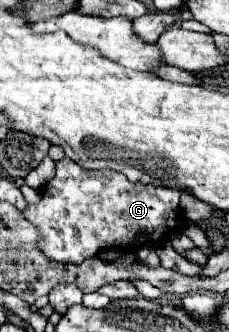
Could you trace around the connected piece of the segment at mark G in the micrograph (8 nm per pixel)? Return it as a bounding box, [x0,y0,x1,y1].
[21,158,179,264]

